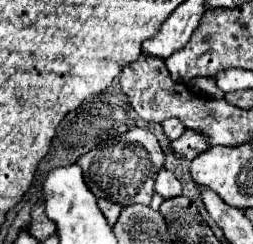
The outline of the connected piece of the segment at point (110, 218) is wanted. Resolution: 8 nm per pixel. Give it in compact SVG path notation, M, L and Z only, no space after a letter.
M99 199L99 207L101 207L103 215L107 217L107 223L109 223L109 225L113 225L113 223L117 221L119 213L121 213L121 205L111 203L111 201L107 201L107 199Z

